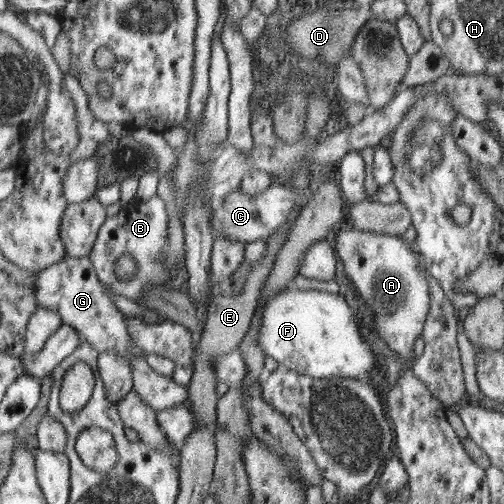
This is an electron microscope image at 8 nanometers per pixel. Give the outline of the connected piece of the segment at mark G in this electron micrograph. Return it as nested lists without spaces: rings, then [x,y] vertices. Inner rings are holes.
[[[65,256],[61,262],[38,271],[33,280],[33,290],[36,292],[37,304],[59,313],[63,318],[63,324],[74,327],[99,353],[113,350],[116,355],[124,357],[131,350],[131,337],[125,316],[106,293],[87,256],[80,258]]]

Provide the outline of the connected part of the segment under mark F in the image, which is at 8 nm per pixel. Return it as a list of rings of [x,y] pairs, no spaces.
[[[292,287],[274,294],[264,302],[259,344],[265,357],[268,355],[286,369],[317,379],[340,376],[368,381],[378,362],[372,346],[362,338],[350,304],[338,293]]]

